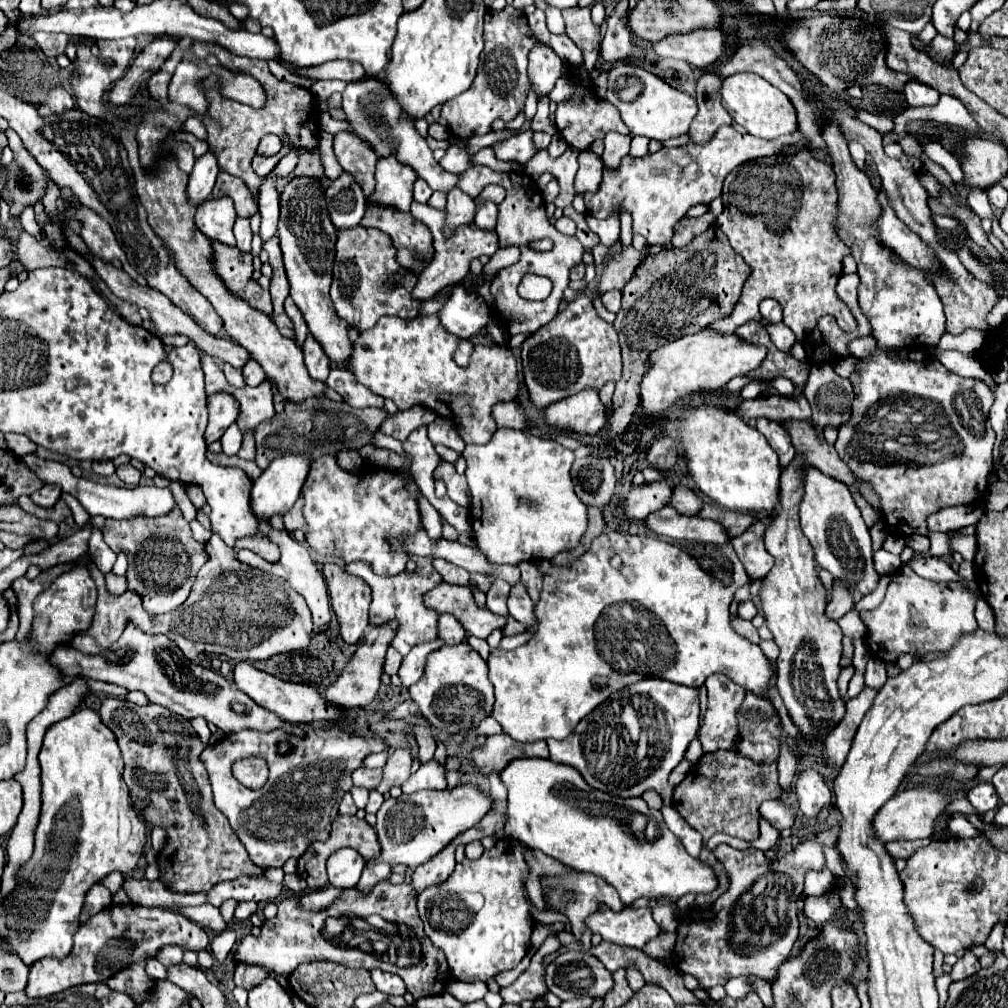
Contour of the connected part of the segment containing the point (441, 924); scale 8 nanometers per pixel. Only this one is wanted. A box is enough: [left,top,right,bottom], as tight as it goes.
[417,839,533,981]

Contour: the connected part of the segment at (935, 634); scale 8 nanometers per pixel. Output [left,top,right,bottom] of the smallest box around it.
[859,565,979,663]

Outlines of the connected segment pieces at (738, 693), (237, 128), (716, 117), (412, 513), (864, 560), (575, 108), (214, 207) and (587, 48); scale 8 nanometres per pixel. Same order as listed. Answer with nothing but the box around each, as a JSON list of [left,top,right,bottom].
[[699,675,745,753],[201,53,325,195],[689,71,733,143],[303,455,423,575],[799,465,879,595],[555,75,629,151],[195,197,237,245],[563,3,601,71]]

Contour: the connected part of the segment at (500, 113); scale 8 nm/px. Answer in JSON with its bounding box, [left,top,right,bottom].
[441,5,539,137]

